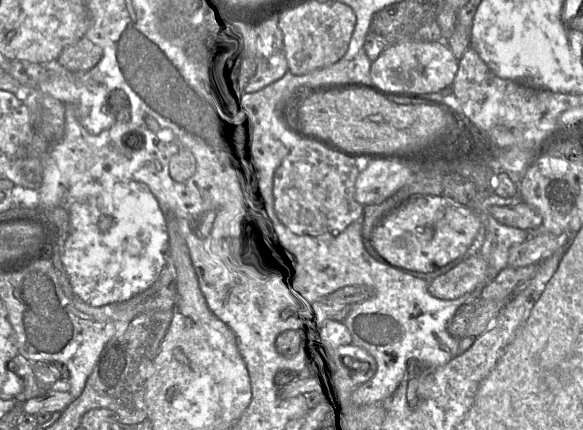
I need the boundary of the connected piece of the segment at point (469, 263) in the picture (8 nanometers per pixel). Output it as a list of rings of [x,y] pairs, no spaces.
[[[480,254],[467,255],[447,272],[435,277],[429,285],[437,298],[452,300],[475,291],[487,279],[488,263]]]

